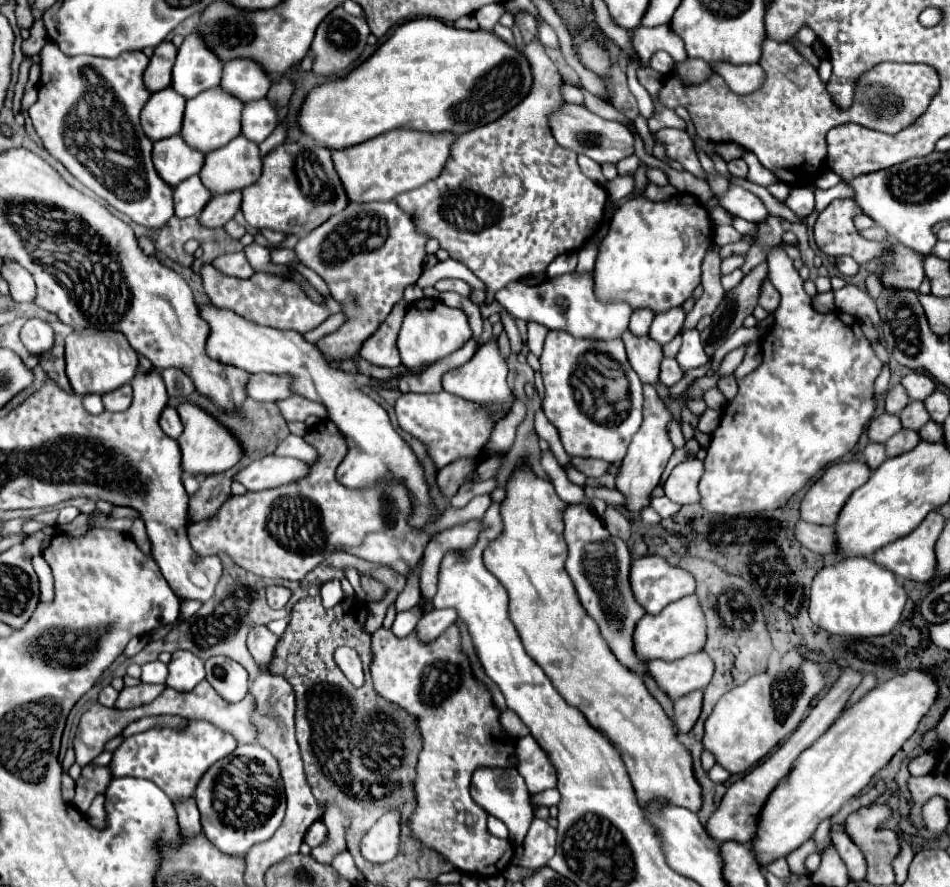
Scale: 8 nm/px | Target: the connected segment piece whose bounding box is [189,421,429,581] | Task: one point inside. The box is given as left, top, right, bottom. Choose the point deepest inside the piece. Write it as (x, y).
(282, 533)

